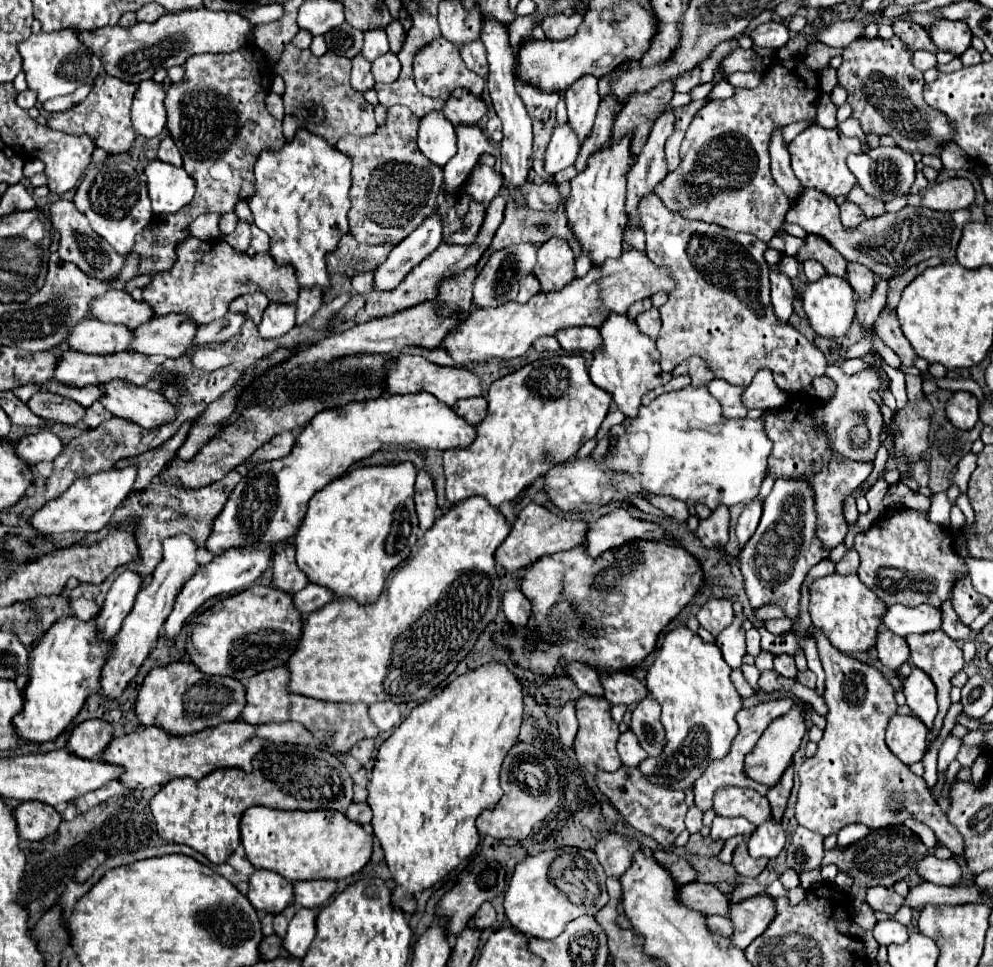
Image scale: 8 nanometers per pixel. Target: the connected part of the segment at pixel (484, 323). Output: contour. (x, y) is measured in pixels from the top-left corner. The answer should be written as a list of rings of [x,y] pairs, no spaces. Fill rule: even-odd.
[[[625,249],[619,259],[607,259],[601,265],[591,267],[591,271],[567,283],[561,291],[539,291],[527,303],[509,301],[501,307],[473,309],[471,315],[445,337],[443,347],[451,353],[457,365],[483,363],[491,357],[513,359],[525,355],[535,339],[557,335],[561,329],[569,327],[601,327],[605,319],[613,313],[625,315],[629,305],[645,299],[657,291],[671,291],[673,277],[651,263],[651,259],[635,249]]]

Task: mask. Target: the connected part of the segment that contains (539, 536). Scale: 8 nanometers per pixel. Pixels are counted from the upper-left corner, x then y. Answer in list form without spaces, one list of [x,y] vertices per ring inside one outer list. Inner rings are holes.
[[[529,503],[519,513],[519,519],[511,527],[511,533],[507,535],[507,539],[499,545],[495,557],[497,557],[497,563],[501,563],[507,571],[513,573],[513,571],[517,571],[521,567],[527,567],[527,565],[535,563],[543,555],[553,555],[557,551],[567,551],[567,549],[573,549],[575,545],[581,545],[585,541],[587,531],[589,531],[587,521],[567,523],[559,513],[547,509],[545,505]]]

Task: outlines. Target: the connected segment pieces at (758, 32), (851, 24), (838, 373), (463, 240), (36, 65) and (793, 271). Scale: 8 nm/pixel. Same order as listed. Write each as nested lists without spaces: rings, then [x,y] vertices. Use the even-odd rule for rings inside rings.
[[[769,21],[769,23],[763,23],[757,29],[753,29],[749,33],[749,37],[755,47],[777,51],[779,47],[783,47],[789,41],[789,29],[783,23]]]
[[[883,9],[869,13],[863,21],[833,21],[823,31],[817,33],[817,41],[823,41],[826,45],[833,45],[839,49],[847,49],[855,39],[859,39],[865,33],[865,27],[869,23],[875,23],[883,15]]]
[[[829,365],[825,375],[831,377],[837,383],[837,393],[833,395],[833,399],[829,399],[827,403],[823,403],[821,409],[817,409],[817,419],[821,419],[821,423],[825,423],[825,431],[829,431],[831,435],[831,445],[837,451],[837,455],[847,455],[847,459],[875,459],[877,447],[879,447],[879,431],[883,425],[883,415],[879,411],[877,401],[873,401],[871,393],[877,391],[879,395],[883,395],[885,391],[891,389],[891,381],[883,379],[881,369],[863,369],[855,375],[847,375],[843,373],[843,369],[839,365]],[[855,427],[867,427],[869,429],[869,439],[863,445],[853,445],[851,439],[851,431]]]
[[[471,201],[469,211],[467,211],[463,223],[461,223],[461,229],[455,231],[455,233],[451,233],[445,243],[447,245],[453,245],[453,243],[457,243],[457,245],[469,245],[469,243],[473,243],[479,227],[483,223],[483,215],[485,215],[485,205],[477,203],[477,201]]]
[[[61,29],[55,33],[37,33],[19,43],[19,55],[23,59],[23,73],[27,75],[27,85],[39,95],[39,101],[45,103],[59,95],[69,95],[81,85],[93,83],[101,73],[101,61],[93,55],[71,29]]]
[[[787,255],[787,257],[783,259],[783,263],[781,263],[781,271],[783,271],[785,275],[789,275],[791,279],[795,279],[797,273],[799,273],[799,265],[801,265],[801,263],[799,263],[797,257],[789,257],[789,255]]]

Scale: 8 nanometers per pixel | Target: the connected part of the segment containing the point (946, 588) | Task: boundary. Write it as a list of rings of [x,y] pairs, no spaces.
[[[897,511],[883,515],[879,521],[875,521],[871,529],[855,537],[855,549],[861,557],[861,565],[857,571],[859,579],[887,605],[901,603],[907,607],[915,607],[921,603],[929,603],[933,607],[941,607],[941,603],[949,597],[953,573],[967,573],[963,557],[953,547],[951,531],[947,527],[931,523],[921,511]]]

